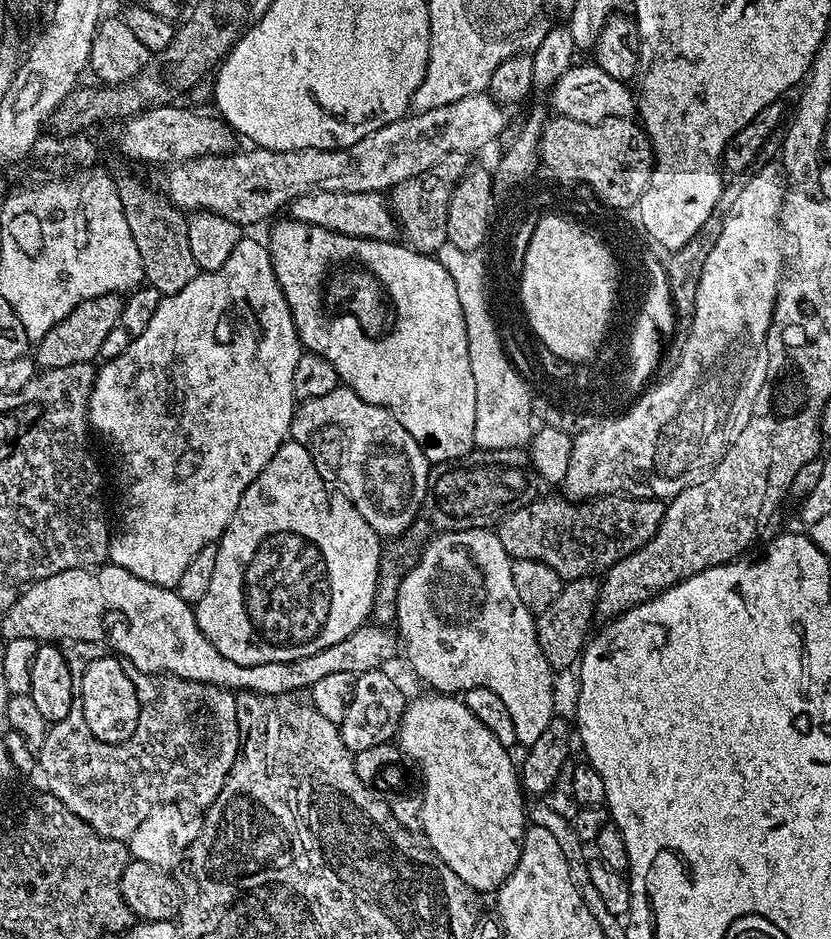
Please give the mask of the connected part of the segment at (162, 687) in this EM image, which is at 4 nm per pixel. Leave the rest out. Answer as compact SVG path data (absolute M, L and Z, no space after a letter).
M175 676L172 680L152 680L152 684L148 684L148 680L140 680L140 694L138 698L140 699L138 724L134 729L134 734L131 734L130 738L124 742L118 742L117 744L102 742L101 739L88 732L85 717L85 699L78 694L72 700L70 714L66 714L66 718L62 718L56 724L49 727L46 738L38 750L38 772L44 775L44 784L48 787L45 789L51 795L58 797L71 812L78 814L78 818L85 820L99 836L114 838L115 840L127 841L128 837L134 834L134 830L138 830L138 826L142 826L142 818L146 818L146 814L150 814L150 810L154 810L159 804L185 802L184 800L197 800L201 806L214 803L216 795L222 790L222 786L234 766L236 756L240 752L242 726L238 722L236 697L229 689L210 686L202 682L190 682L186 678Z

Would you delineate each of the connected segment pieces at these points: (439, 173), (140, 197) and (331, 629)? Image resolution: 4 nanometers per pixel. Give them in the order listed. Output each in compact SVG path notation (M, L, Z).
M446 154L430 170L422 170L422 174L414 174L414 178L406 178L406 182L395 184L390 190L390 207L398 221L399 227L404 228L403 239L417 252L436 254L439 248L448 242L446 218L452 197L452 189L470 167L468 156L462 154Z
M121 179L118 187L122 214L126 214L126 226L130 226L130 234L134 234L134 246L138 246L138 254L142 254L144 280L164 296L173 296L198 274L194 254L190 251L188 216L173 206L167 195L159 191L156 193L136 180Z
M286 442L266 462L262 474L250 482L246 494L242 494L242 502L238 502L238 510L234 518L226 526L221 534L216 549L218 550L218 562L214 562L214 578L210 582L210 590L206 590L206 598L202 598L194 606L196 625L214 642L218 654L230 658L230 662L238 662L242 666L258 666L262 662L294 662L298 658L306 658L310 654L318 654L318 650L326 650L326 646L334 646L334 642L342 642L342 638L350 638L354 630L369 623L374 598L376 597L376 583L380 577L380 549L382 538L358 514L356 505L344 495L343 491L331 492L329 481L321 476L314 466L314 458L298 443Z

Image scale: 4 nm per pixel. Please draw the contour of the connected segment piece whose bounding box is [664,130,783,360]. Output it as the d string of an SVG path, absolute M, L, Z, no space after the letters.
M781 131L775 132L762 145L758 152L758 157L742 170L741 174L731 177L724 185L723 190L719 194L718 202L715 203L714 210L706 221L699 227L698 233L694 234L686 244L673 251L673 256L665 263L664 277L668 281L668 286L672 293L672 302L674 304L674 313L676 315L676 326L674 335L672 335L666 354L667 357L674 360L679 357L679 352L684 347L687 338L690 338L691 327L694 324L694 307L697 301L698 283L702 276L702 269L706 266L706 259L717 245L718 237L722 234L722 229L725 222L732 216L733 208L738 204L739 195L746 190L747 185L762 166L773 163L781 150L781 142L783 140L783 133Z

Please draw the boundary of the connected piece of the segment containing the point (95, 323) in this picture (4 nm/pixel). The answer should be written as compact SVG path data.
M111 292L74 306L74 310L70 310L70 314L62 318L62 322L50 326L50 330L46 330L46 334L35 345L34 359L37 365L47 370L95 361L102 350L102 341L109 336L110 330L114 330L114 326L118 326L122 318L124 301L123 295Z

